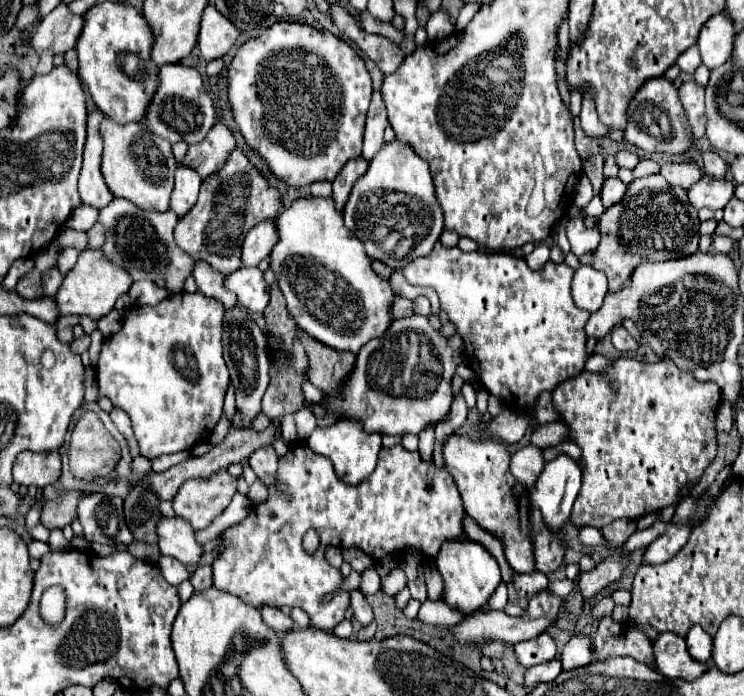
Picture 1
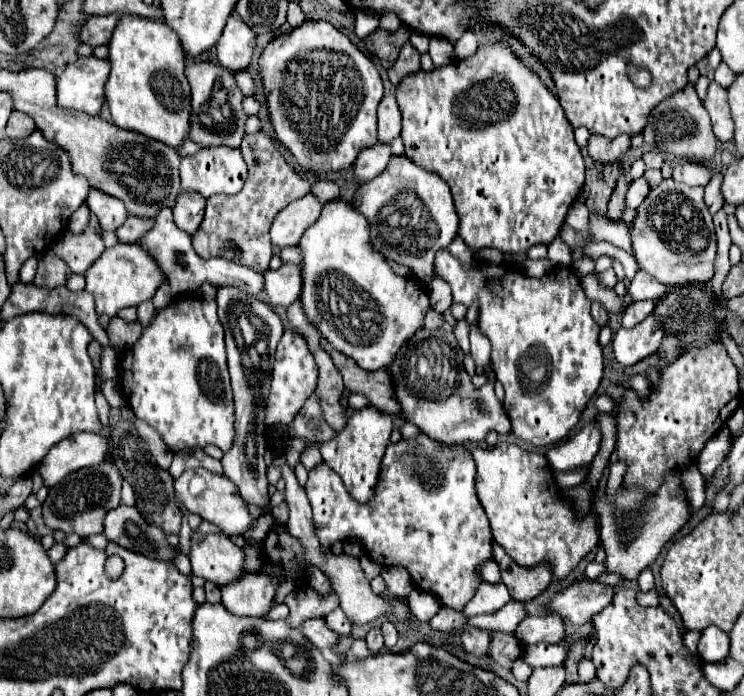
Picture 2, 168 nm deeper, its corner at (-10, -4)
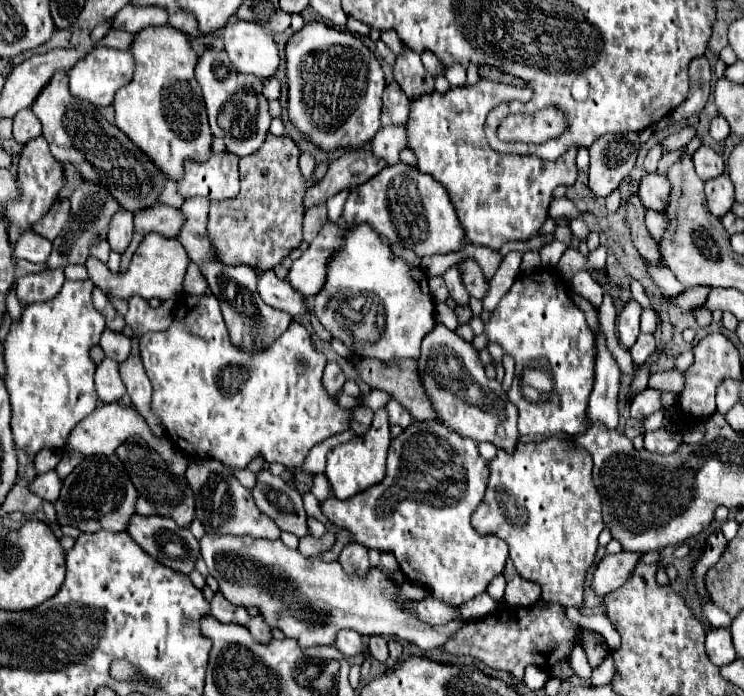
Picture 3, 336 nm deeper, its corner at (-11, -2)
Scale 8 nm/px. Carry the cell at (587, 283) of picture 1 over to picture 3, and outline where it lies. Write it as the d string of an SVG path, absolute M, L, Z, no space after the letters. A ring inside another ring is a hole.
M631 300L627 306L617 316L617 332L619 332L619 342L623 348L631 348L639 336L639 310L641 306Z

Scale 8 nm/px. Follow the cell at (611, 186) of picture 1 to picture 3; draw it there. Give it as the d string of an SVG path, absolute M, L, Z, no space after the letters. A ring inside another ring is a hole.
M647 174L641 180L639 186L639 198L645 204L645 208L655 210L655 212L663 212L669 204L669 192L671 192L671 182L667 180L665 174Z

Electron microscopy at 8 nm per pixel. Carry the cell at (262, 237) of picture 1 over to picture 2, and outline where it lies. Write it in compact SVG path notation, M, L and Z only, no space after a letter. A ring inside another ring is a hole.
M308 192L302 200L296 200L288 204L272 222L270 238L272 246L278 250L296 246L302 238L302 232L312 226L320 214L322 204L314 198L312 192Z

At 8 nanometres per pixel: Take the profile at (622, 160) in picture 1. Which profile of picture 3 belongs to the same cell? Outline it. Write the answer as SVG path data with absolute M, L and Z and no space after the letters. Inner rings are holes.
M687 126L687 128L683 128L683 130L679 130L679 132L671 134L671 136L667 136L667 138L663 140L665 152L677 150L677 148L681 148L681 146L689 144L693 138L695 138L695 128L693 128L693 126Z

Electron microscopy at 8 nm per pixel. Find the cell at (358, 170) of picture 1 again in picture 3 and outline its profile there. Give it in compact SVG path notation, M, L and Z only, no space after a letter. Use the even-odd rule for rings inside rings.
M381 126L375 134L371 148L377 158L387 160L389 164L399 162L399 152L407 148L407 128L405 126Z

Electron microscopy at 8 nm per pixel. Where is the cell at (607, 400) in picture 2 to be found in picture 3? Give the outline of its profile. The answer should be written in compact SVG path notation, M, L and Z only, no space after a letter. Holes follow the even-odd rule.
M669 370L669 372L657 372L651 374L649 386L657 390L669 390L669 392L681 392L685 388L685 374L679 370Z

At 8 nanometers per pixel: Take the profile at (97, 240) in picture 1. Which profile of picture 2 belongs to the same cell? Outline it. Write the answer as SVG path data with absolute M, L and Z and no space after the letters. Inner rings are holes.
M128 216L126 222L116 230L118 242L120 244L134 244L134 242L138 242L138 236L142 236L142 232L146 232L146 224L150 224L150 220Z

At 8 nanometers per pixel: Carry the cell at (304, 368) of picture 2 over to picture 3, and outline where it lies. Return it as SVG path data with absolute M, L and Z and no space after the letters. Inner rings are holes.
M187 296L177 304L173 324L165 332L143 334L139 348L149 380L153 376L151 408L165 424L171 442L187 456L213 458L229 468L245 468L255 456L261 456L267 462L279 462L287 470L293 470L297 490L307 494L315 478L315 474L303 472L309 450L329 436L349 430L353 410L341 408L337 400L325 392L321 382L325 354L313 346L311 334L297 320L267 348L243 352L229 340L219 300L213 296Z

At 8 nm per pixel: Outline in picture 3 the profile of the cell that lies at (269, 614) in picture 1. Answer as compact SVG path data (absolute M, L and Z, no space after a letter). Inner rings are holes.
M341 630L337 634L335 648L339 652L343 652L345 656L359 656L359 654L363 654L363 636L357 632L351 632L351 630Z

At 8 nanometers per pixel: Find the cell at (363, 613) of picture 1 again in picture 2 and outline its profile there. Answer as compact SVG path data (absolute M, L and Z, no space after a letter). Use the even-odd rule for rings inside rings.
M390 620L382 622L382 636L384 636L384 644L386 644L386 648L392 648L392 646L396 644L396 640L398 640L396 624L390 622Z

